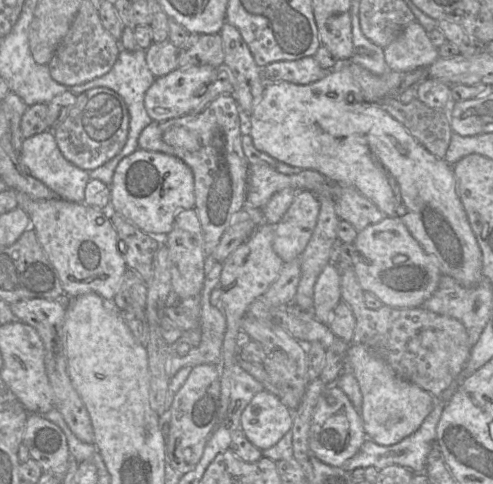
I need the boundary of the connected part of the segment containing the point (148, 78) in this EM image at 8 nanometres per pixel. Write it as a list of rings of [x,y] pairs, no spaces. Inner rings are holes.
[[[122,49],[118,55],[118,58],[111,68],[111,70],[106,73],[105,75],[93,79],[91,81],[88,81],[86,83],[80,84],[80,85],[74,85],[75,88],[71,92],[75,95],[80,95],[81,93],[94,89],[94,88],[109,88],[113,90],[114,92],[118,93],[125,101],[129,115],[130,115],[130,123],[129,123],[129,134],[128,139],[121,150],[119,154],[117,154],[114,158],[112,158],[110,161],[105,163],[104,165],[91,170],[87,171],[90,178],[93,180],[99,180],[103,182],[106,185],[110,185],[113,179],[113,175],[115,172],[115,169],[119,162],[126,156],[132,154],[135,152],[138,148],[138,138],[143,129],[148,126],[152,121],[152,119],[147,114],[147,111],[145,109],[144,105],[144,98],[147,90],[150,88],[150,86],[155,81],[156,77],[152,74],[150,69],[148,68],[147,62],[146,62],[146,50],[145,49],[136,49],[134,51],[128,51]]]

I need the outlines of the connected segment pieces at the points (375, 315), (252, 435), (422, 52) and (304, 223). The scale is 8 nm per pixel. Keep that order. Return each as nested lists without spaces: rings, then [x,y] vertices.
[[[337,265],[337,268],[342,300],[349,305],[356,319],[352,342],[363,345],[371,354],[386,361],[403,379],[418,385],[435,398],[439,397],[469,359],[471,346],[465,326],[455,318],[422,307],[394,308],[383,305],[372,310],[365,304],[365,291],[354,268],[348,265]]]
[[[265,389],[257,393],[243,411],[240,429],[254,446],[265,450],[291,431],[293,422],[294,413]]]
[[[411,22],[384,49],[385,62],[391,71],[412,71],[428,67],[440,58],[428,32],[417,22]]]
[[[298,191],[282,219],[274,225],[273,248],[284,261],[300,258],[317,224],[320,204],[310,191]]]

